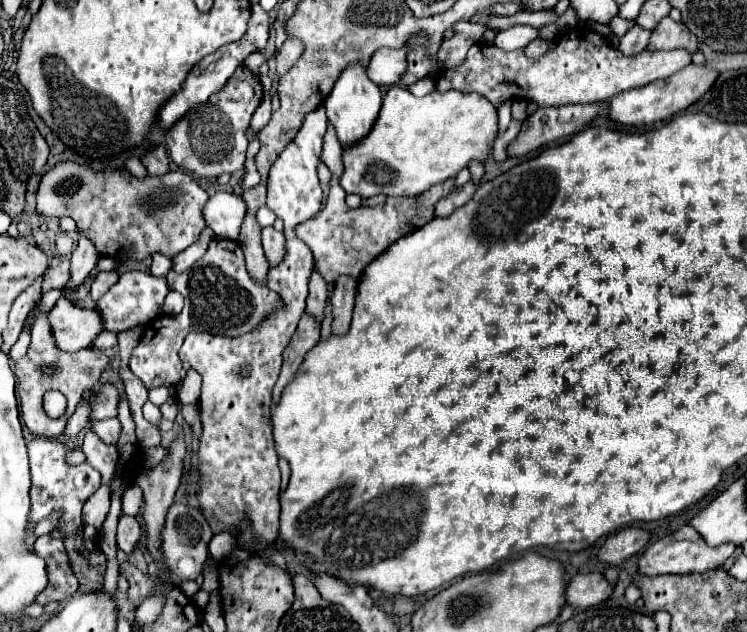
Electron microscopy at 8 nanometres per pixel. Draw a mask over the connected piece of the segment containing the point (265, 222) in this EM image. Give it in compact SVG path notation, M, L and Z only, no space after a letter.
M263 206L257 211L256 217L262 228L272 226L277 218L267 206Z

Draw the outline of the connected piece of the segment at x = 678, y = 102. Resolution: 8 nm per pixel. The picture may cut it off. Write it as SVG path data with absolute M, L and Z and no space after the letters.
M691 63L665 81L653 81L641 89L629 89L629 91L613 97L609 103L611 119L619 121L623 125L643 125L643 123L653 123L657 119L667 119L667 117L675 115L677 111L683 111L689 105L693 105L697 99L701 99L717 77L719 77L717 71Z

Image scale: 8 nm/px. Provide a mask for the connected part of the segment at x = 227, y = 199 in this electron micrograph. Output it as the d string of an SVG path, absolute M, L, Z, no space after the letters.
M217 191L215 195L211 195L203 209L207 227L211 227L217 237L229 241L239 239L239 229L245 221L245 213L247 205L243 197L229 191Z

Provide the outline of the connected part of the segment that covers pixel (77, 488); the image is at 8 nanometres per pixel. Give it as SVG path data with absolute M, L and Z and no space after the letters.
M33 437L27 441L29 465L31 465L31 509L29 525L37 525L55 511L63 511L63 517L57 523L57 529L69 539L83 533L83 505L99 487L99 473L85 461L79 465L67 465L67 445L63 441L49 441L45 437Z

